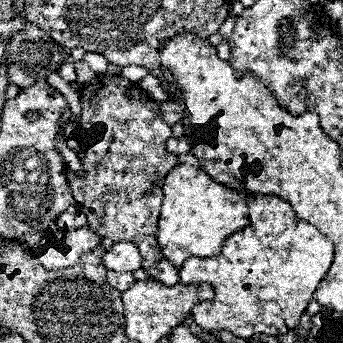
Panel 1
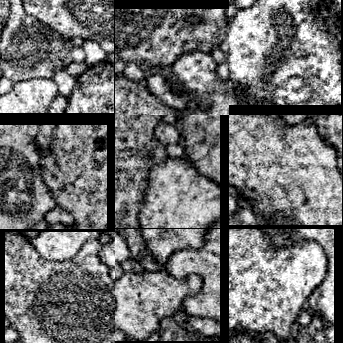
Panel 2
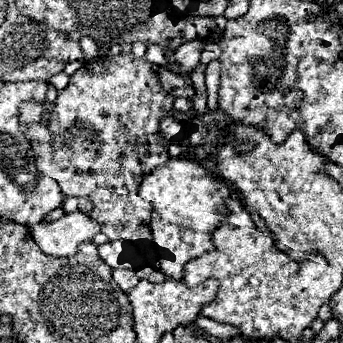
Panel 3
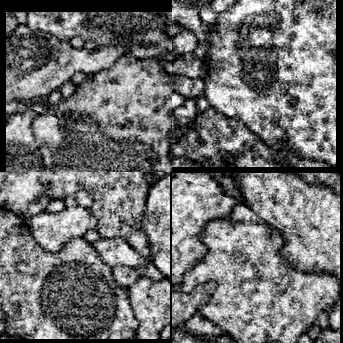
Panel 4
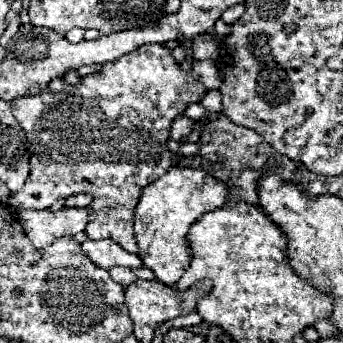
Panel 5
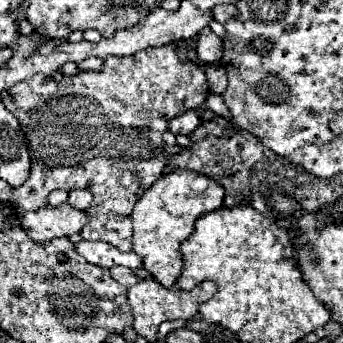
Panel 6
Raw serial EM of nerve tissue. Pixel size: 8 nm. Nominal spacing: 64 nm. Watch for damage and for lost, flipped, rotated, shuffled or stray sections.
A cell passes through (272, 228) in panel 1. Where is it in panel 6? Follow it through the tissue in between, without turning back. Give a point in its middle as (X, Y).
(261, 297)

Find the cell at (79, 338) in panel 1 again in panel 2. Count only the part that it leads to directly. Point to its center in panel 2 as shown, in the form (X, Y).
(72, 308)

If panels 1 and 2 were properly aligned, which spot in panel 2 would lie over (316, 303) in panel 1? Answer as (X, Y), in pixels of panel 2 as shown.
(310, 310)

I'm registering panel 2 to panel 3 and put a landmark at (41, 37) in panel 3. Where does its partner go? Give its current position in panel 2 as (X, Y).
(47, 38)

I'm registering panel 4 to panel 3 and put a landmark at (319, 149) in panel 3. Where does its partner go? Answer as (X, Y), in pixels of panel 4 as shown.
(311, 143)

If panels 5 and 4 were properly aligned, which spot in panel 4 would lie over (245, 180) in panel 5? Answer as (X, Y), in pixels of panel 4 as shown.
(234, 177)

